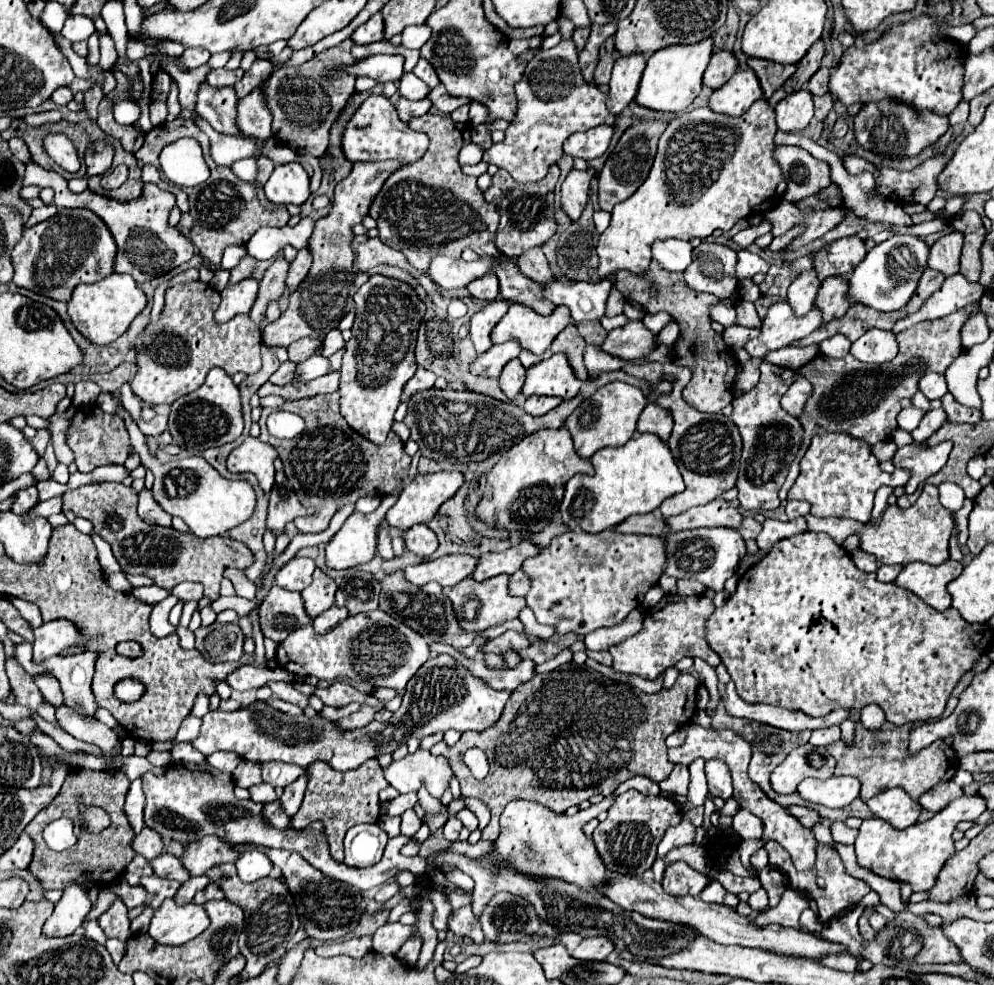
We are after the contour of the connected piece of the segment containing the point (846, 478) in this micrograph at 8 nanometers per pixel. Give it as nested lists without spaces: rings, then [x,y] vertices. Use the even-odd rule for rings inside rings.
[[[846,433],[814,435],[806,455],[800,461],[800,475],[788,493],[788,501],[808,501],[812,505],[810,513],[814,517],[848,517],[860,523],[868,523],[876,489],[882,485],[906,485],[908,479],[908,469],[884,473],[878,465],[878,459],[872,453],[872,447],[862,439],[856,439]]]

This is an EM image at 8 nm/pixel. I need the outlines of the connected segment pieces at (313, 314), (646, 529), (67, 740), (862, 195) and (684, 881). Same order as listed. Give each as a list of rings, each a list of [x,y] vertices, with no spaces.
[[[394,160],[354,163],[352,173],[336,185],[332,209],[326,217],[316,221],[314,233],[308,243],[308,251],[312,253],[314,263],[306,279],[290,295],[288,309],[280,315],[280,319],[276,319],[274,323],[268,323],[262,329],[262,339],[266,347],[270,349],[288,347],[290,343],[302,337],[324,337],[330,329],[338,327],[340,319],[354,307],[352,297],[356,293],[356,285],[354,285],[356,251],[352,247],[352,241],[354,241],[352,227],[364,221],[372,201],[380,193],[388,175],[396,171],[396,167],[400,167],[400,162]]]
[[[646,513],[646,515],[632,515],[628,517],[626,521],[618,523],[614,527],[614,531],[620,531],[620,533],[640,533],[640,535],[666,535],[668,529],[664,527],[664,519],[652,515],[652,513]]]
[[[32,711],[32,718],[36,725],[46,734],[50,735],[64,750],[69,752],[81,750],[92,753],[98,757],[102,756],[102,751],[99,747],[77,740],[60,727],[45,721],[36,711]]]
[[[778,130],[774,137],[776,145],[799,146],[806,149],[814,158],[825,161],[830,166],[831,180],[840,185],[842,195],[844,195],[844,205],[850,207],[858,217],[864,217],[866,221],[882,221],[882,223],[890,223],[890,225],[912,225],[910,215],[904,211],[904,207],[888,197],[876,195],[872,193],[876,189],[874,185],[874,177],[870,173],[862,173],[862,175],[850,175],[843,166],[842,159],[835,152],[829,151],[820,146],[813,140],[803,136],[801,133],[787,133]]]
[[[676,861],[666,867],[662,887],[670,895],[698,895],[708,885],[708,877],[688,867],[684,861]]]

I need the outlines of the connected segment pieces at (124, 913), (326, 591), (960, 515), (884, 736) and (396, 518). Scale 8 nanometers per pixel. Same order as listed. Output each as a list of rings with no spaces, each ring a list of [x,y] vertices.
[[[114,899],[112,905],[108,907],[108,911],[104,911],[98,917],[98,925],[104,929],[106,937],[116,937],[116,939],[126,941],[132,935],[128,907],[120,899]]]
[[[322,569],[314,571],[312,583],[302,591],[304,607],[312,619],[326,611],[328,607],[334,605],[334,593],[336,593],[336,583],[332,577],[328,577]]]
[[[966,499],[964,505],[962,505],[962,509],[954,513],[954,519],[956,519],[958,527],[960,527],[960,545],[962,545],[962,547],[966,545],[966,539],[968,539],[968,518],[970,511],[972,511],[972,501]]]
[[[856,721],[856,735],[850,745],[846,745],[844,741],[834,741],[832,745],[826,747],[828,753],[834,755],[836,759],[834,775],[852,775],[860,779],[862,801],[868,801],[876,793],[882,793],[892,787],[904,787],[910,797],[918,799],[920,795],[930,791],[934,785],[942,781],[950,781],[958,771],[956,751],[948,747],[944,741],[934,741],[928,749],[922,749],[916,755],[908,755],[910,729],[912,729],[912,723],[894,725],[890,721],[884,721],[884,725],[878,731],[870,731],[860,721]]]
[[[456,469],[450,471],[438,471],[438,473],[418,473],[410,483],[404,485],[402,493],[398,495],[398,501],[392,505],[392,509],[386,515],[386,523],[400,529],[410,529],[416,523],[428,523],[440,505],[456,495],[456,491],[464,485],[464,475]]]

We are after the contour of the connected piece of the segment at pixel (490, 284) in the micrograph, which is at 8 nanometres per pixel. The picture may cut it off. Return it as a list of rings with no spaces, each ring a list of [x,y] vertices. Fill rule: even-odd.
[[[484,275],[484,279],[476,279],[468,285],[472,297],[482,301],[494,301],[500,295],[500,287],[496,283],[496,275]]]

